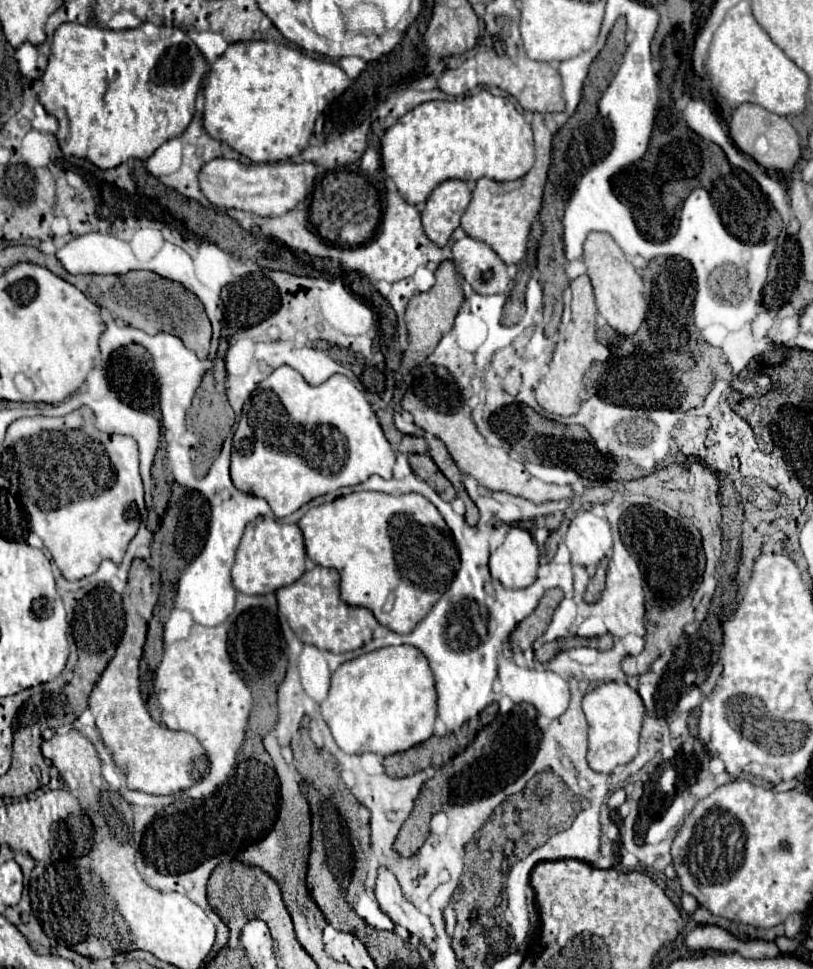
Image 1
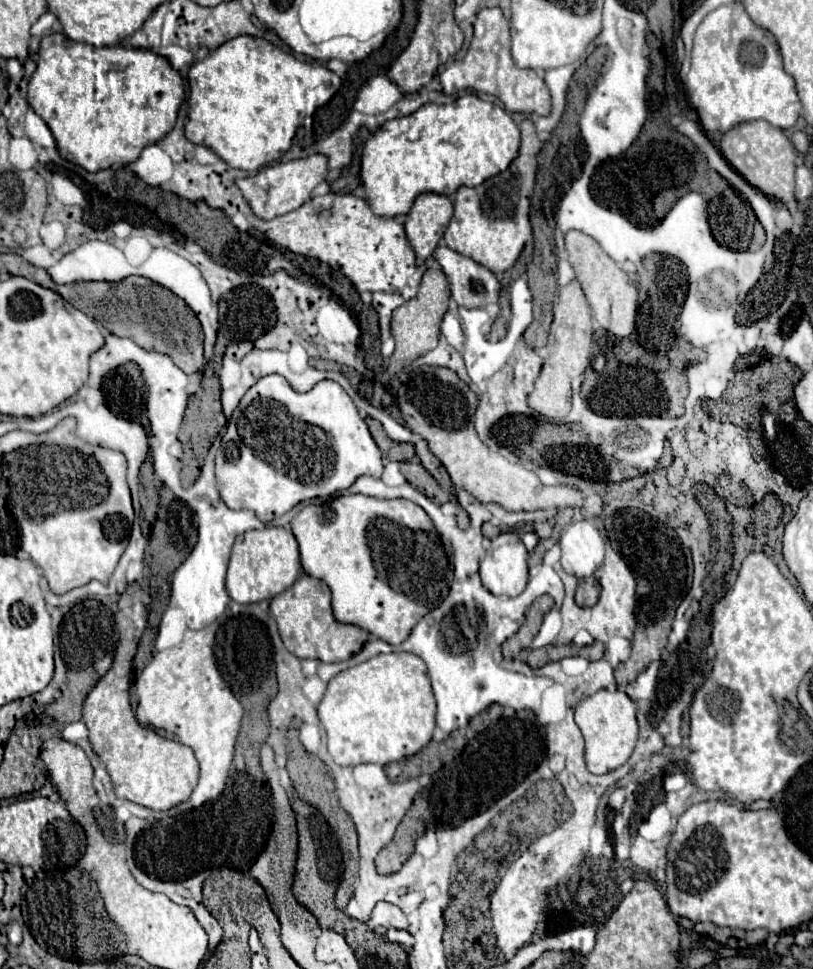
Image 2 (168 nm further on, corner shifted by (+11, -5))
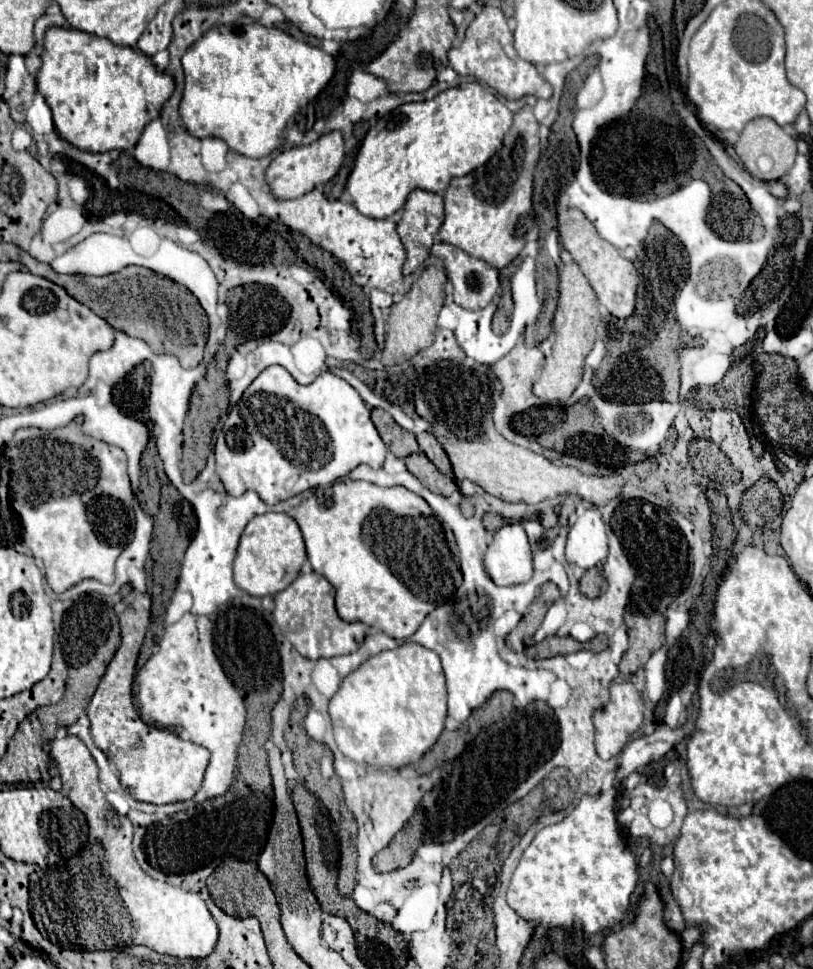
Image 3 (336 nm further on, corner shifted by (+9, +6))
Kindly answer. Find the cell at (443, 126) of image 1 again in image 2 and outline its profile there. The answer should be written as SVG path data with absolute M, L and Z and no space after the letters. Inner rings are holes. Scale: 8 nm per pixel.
M477 95L457 97L449 105L427 103L411 115L387 121L367 143L361 153L361 183L369 209L379 217L407 215L415 197L421 193L439 193L453 197L459 187L477 187L485 179L505 171L519 151L519 127L509 113Z

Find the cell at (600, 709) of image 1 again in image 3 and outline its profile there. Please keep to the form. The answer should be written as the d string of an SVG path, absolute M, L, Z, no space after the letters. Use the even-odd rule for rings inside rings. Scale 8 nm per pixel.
M611 682L609 702L593 712L595 748L597 748L597 754L603 760L609 760L609 758L617 756L623 750L623 746L631 740L631 736L641 728L641 724L643 724L643 710L645 710L643 698L641 698L639 690L631 682Z

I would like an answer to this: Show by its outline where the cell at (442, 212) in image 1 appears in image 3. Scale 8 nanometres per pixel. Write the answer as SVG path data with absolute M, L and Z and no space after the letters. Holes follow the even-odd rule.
M413 190L409 194L403 208L403 216L397 224L397 232L407 250L403 274L413 274L425 262L433 246L433 238L439 232L443 220L443 196L427 190Z

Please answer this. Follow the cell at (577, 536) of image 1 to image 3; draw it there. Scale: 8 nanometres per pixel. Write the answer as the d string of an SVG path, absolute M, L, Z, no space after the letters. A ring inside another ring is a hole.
M585 510L569 528L565 546L567 560L585 570L605 562L607 558L607 532L599 510Z

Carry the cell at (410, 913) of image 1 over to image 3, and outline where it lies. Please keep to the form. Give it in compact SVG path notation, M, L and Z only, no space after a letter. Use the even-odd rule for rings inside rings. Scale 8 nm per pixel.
M387 902L379 904L377 910L375 910L375 918L379 918L381 922L391 922L395 918L395 914L397 914L397 910L391 904L387 904Z

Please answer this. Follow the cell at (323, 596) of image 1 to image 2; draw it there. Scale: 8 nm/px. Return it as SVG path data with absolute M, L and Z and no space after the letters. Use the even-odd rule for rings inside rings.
M303 575L295 581L293 587L285 589L271 599L271 615L277 621L279 635L289 653L299 659L319 659L323 663L347 661L351 655L361 651L363 643L371 637L367 631L355 625L337 623L331 613L331 591L329 587L309 575Z

